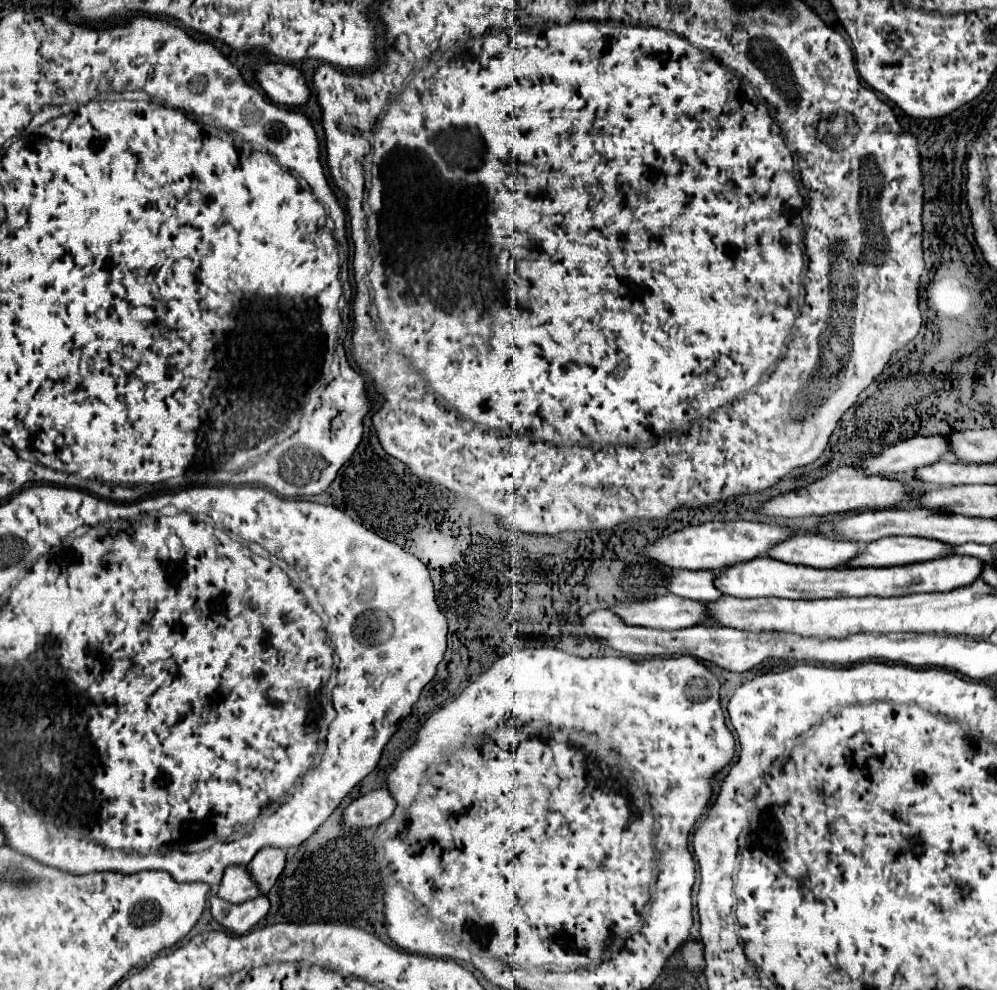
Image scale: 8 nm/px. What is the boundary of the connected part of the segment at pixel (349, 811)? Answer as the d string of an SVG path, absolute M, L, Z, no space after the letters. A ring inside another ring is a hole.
M388 789L370 791L358 799L354 799L342 811L342 825L348 829L364 829L364 827L378 827L394 813L394 799Z

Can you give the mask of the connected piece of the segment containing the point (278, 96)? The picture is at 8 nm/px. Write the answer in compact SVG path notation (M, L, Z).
M258 63L254 71L262 89L274 103L302 107L310 101L310 87L296 67L286 63Z

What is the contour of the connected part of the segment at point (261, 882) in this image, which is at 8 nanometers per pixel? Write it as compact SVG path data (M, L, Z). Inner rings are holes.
M272 847L260 851L260 855L256 855L252 863L248 863L248 873L262 891L262 895L268 895L282 869L284 869L284 851L272 851Z

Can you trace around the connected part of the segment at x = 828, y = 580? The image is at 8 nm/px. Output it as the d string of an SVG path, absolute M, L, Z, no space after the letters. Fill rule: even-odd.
M760 555L748 563L736 563L732 567L720 569L720 573L714 579L716 589L720 589L724 595L742 599L754 599L757 597L778 597L792 600L834 599L834 597L894 597L894 595L912 595L912 593L928 593L928 591L952 591L958 587L968 587L976 581L976 575L980 575L980 563L972 557L958 557L952 555L952 559L934 559L924 563L912 563L904 567L868 567L868 569L814 569L814 567L800 567L792 563L780 563L776 559L770 559L768 555Z

